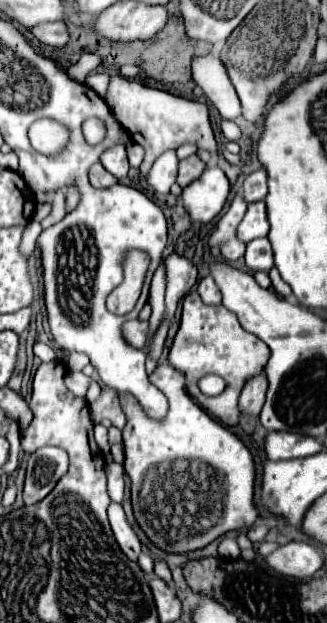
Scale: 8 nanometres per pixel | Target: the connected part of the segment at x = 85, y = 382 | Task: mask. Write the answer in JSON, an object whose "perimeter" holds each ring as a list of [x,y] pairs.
{"perimeter":[[[80,374],[80,376],[66,376],[66,386],[76,396],[84,396],[86,390],[88,390],[88,386],[90,386],[90,382],[92,382],[92,378],[90,376],[84,376],[84,374]]]}

